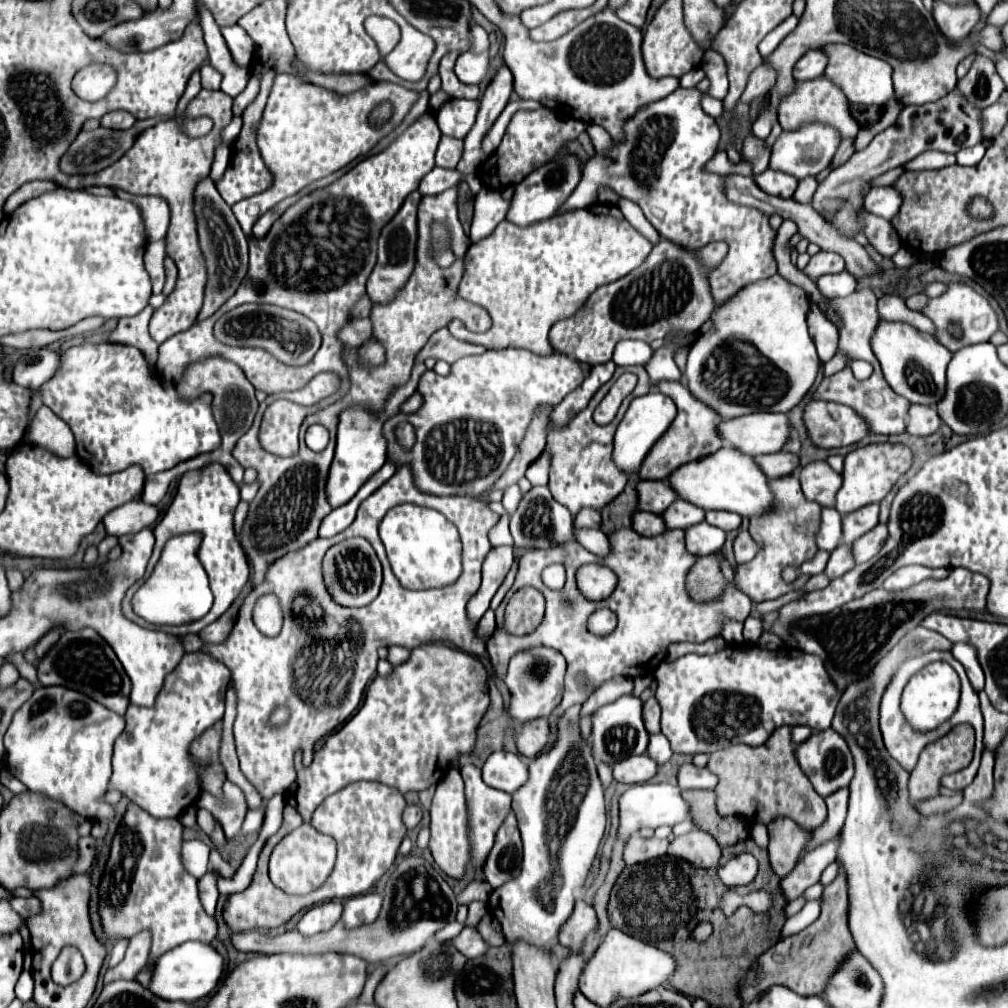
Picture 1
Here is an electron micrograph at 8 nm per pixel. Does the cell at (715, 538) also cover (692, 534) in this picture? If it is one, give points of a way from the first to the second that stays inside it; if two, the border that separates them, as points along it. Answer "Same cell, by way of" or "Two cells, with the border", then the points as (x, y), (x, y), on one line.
Same cell, by way of (704, 543)

